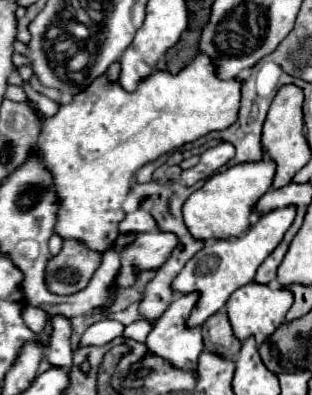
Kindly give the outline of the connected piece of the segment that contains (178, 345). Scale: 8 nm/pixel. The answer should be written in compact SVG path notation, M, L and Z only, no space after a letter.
M197 293L177 295L177 297L171 301L171 305L167 307L167 311L155 321L151 333L149 333L147 341L145 341L147 353L165 359L167 363L171 363L171 367L181 369L181 371L195 371L197 359L199 359L201 351L203 351L201 329L199 329L199 327L195 327L195 329L187 329L187 327L185 327L185 321L187 321L191 309L195 307L195 303L197 303Z

